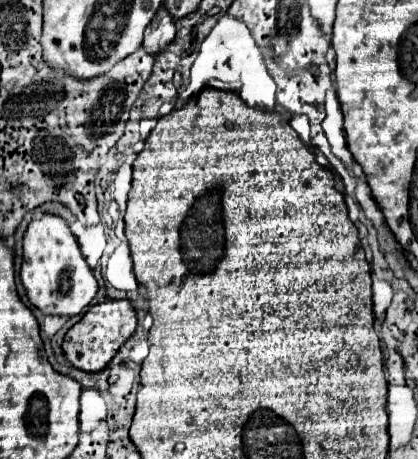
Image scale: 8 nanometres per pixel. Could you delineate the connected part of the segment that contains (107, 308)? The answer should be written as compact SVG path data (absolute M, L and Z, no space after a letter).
M104 300L98 306L92 306L78 324L74 324L62 342L62 350L66 360L84 372L100 372L104 370L120 346L134 334L136 330L136 310L130 300Z

